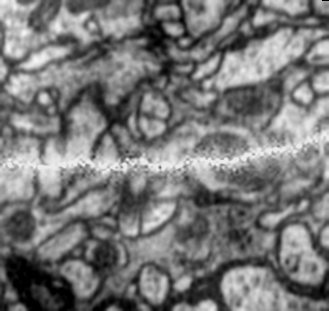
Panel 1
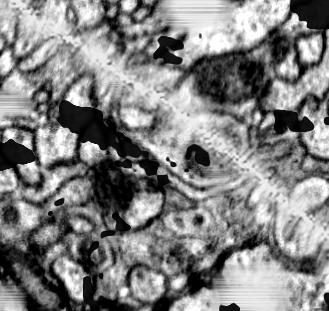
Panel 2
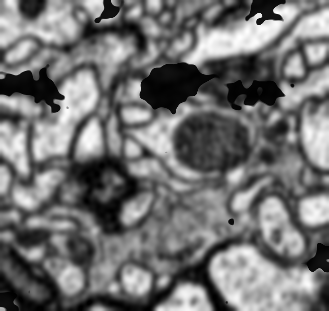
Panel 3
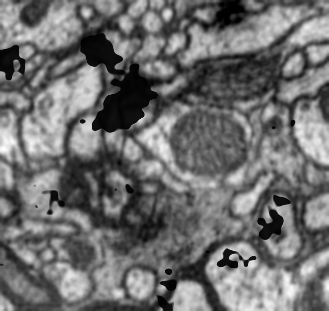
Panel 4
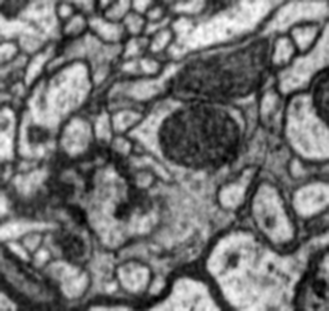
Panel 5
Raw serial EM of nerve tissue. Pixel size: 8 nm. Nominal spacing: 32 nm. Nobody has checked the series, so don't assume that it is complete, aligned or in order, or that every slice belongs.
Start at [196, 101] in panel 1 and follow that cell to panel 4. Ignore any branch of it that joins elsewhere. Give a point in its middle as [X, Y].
[161, 70]

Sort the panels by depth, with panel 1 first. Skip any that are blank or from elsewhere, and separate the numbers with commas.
1, 2, 3, 4, 5

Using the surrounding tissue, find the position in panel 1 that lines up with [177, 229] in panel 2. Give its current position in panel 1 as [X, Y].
[183, 233]

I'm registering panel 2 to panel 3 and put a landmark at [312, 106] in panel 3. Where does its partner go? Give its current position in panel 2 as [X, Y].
[308, 107]

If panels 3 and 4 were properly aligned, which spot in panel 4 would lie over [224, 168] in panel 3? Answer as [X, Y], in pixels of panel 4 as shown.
[227, 169]

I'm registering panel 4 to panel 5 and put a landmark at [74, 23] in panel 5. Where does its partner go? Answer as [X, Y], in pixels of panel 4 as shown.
[93, 21]

